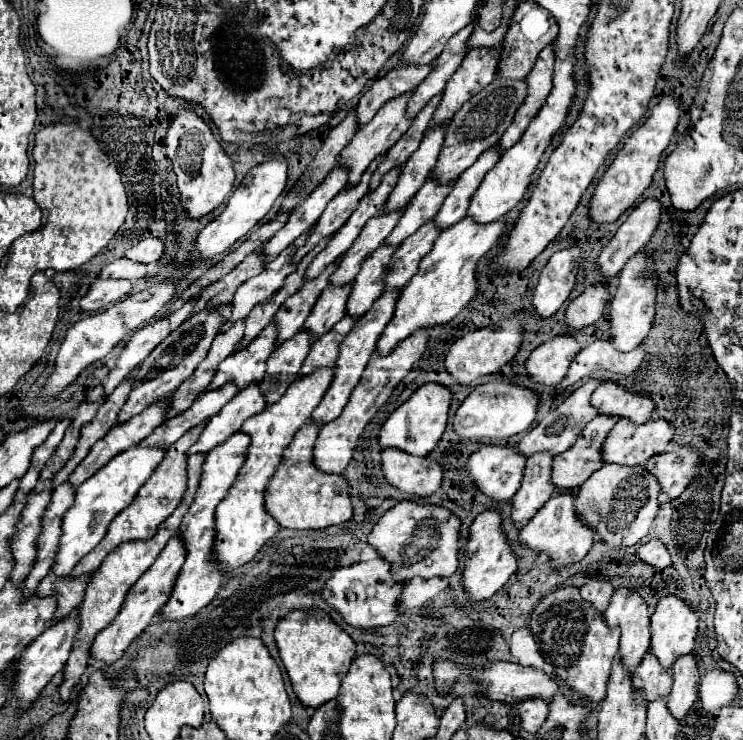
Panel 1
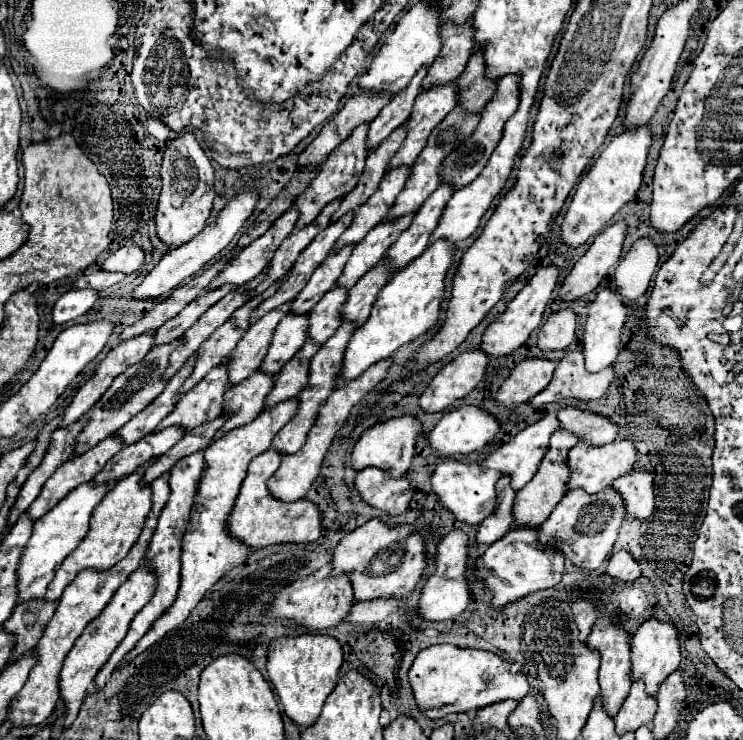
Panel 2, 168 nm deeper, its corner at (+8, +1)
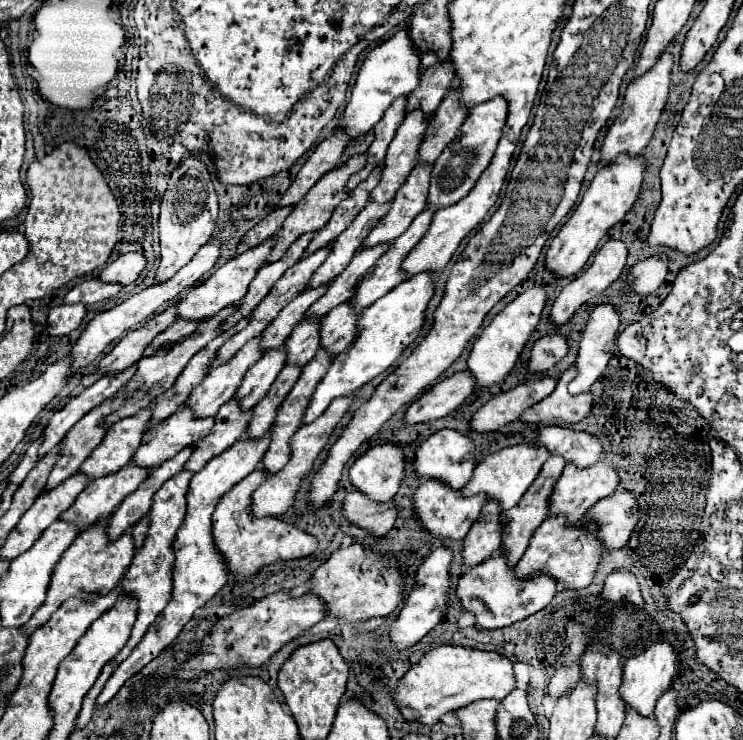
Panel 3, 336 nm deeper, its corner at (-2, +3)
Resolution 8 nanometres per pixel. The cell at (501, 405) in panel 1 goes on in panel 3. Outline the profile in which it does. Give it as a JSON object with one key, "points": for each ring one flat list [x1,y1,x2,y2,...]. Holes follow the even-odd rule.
{"points":[[444,428,440,432,434,432,428,440,424,440,420,444,420,448,416,450,414,470,418,476,438,478,438,480,450,484,452,488,464,488,476,468,476,460,474,460,476,448,474,446,476,444,468,434,460,434,454,428]]}

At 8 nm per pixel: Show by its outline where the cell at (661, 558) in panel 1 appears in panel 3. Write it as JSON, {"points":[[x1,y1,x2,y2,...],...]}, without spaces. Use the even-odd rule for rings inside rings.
{"points":[[620,568,620,570,614,570,612,574,608,574,604,588,602,588,602,596,610,602,626,600,634,606,644,604,642,594,640,594,640,586,638,586,638,578,628,568]]}

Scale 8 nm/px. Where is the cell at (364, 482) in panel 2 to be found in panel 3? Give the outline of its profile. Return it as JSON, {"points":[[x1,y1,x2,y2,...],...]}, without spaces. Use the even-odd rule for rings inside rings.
{"points":[[352,490,344,498,344,516,366,530,370,530,374,536,384,536,392,530,396,518,398,518,398,506,394,500,390,504,374,504,368,496,362,496,358,490]]}

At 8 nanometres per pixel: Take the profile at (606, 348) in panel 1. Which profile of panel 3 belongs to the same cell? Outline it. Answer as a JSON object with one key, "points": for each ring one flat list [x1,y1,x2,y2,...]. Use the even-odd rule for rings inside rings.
{"points":[[570,366,558,380,556,384,556,390,544,398,542,402,530,406,526,412,522,412,520,420,524,422,548,422,552,418,560,418,556,422,560,424,572,424,572,422,578,422,582,420,584,416,590,414,592,406,594,406,594,396,592,392,582,392,578,396,570,396,568,392,568,384,570,380,574,380,578,368]]}

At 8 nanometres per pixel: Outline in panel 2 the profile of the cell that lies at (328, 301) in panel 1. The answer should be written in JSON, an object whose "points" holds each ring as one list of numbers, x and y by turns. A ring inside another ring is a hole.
{"points":[[286,314,274,330,272,344,264,356,264,362,260,364,260,372,276,376,280,368,302,348,304,342,304,314]]}

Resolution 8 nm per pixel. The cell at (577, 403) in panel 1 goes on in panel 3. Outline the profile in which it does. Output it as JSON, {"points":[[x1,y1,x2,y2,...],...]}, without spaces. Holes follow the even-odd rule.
{"points":[[524,442,524,444,516,444,510,448,502,448,494,454,488,454,474,470,474,476,470,478,470,484,466,484,466,488,462,490,464,496,472,496,476,492,486,492,490,498,500,500,502,510,510,510,514,504,518,504,518,500,526,494,528,486,536,480,542,464,546,462,548,452,546,448,538,448,538,444,534,442]]}

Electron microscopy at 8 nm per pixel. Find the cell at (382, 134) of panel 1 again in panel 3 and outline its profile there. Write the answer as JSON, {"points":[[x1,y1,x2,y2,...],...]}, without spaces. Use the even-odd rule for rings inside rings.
{"points":[[366,152,348,158,346,164,342,164,342,168,334,168,334,170,326,172,326,174,310,188,310,192,294,206,294,210,290,212,290,216,284,220,282,228,278,230,280,240,276,242,276,246,274,246,272,254,270,254,270,262,280,260,282,254,288,250,288,246,290,246,298,236,302,236,302,234,306,234,306,232,316,232,316,230,320,230,320,228,326,226,326,222,330,220,334,208,344,200,344,196,348,196,346,184,348,184,348,180,350,180,350,176,356,174,356,172,360,172,364,166,366,166]]}

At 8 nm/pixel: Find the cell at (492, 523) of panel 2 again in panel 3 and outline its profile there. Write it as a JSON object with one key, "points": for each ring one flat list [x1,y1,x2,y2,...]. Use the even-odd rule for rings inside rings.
{"points":[[488,500,488,504,482,508,478,522,464,538,464,562,468,566,476,566,502,550,504,524,500,516,502,508,498,508,494,500]]}

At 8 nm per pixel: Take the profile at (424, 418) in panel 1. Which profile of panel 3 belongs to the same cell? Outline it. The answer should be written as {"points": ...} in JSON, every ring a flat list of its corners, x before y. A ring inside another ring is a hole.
{"points":[[392,442,378,444,360,454,350,468,350,482,376,502,396,496,404,480,404,450]]}

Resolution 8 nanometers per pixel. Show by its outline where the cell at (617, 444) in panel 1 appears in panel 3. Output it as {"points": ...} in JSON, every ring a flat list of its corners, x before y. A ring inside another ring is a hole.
{"points":[[598,462,592,464,590,468,574,468,574,464,566,464,562,476,558,478,556,486,554,486,554,494,550,498,550,514,548,516,556,516,556,514,566,514,568,520,574,524,578,522,600,498,610,496,616,488,618,488,620,480,618,480,618,472,614,472,614,466,608,462]]}

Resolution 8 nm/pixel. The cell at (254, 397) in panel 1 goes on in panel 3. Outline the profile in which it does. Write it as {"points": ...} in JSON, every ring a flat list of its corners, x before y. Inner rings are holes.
{"points":[[192,446,190,448,182,448,182,452,178,452,178,456,174,456,174,460,166,460,166,464,162,464,162,468,156,468,140,486,138,490,134,490,132,494,128,494,122,504,116,508,116,512,110,518,110,528,108,534,110,538,118,538,120,534,124,534,130,526,134,526,148,510,150,510,150,500,154,496,154,492,158,492,158,488,172,478,174,474,178,474,186,460,192,454]]}

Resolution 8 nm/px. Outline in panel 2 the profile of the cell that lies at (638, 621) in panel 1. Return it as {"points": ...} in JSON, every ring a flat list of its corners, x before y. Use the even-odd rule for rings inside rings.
{"points":[[604,616,598,618,588,640,586,646,590,650,598,650,600,652,600,672,598,672,598,682,600,682,600,702,606,710,608,716,616,716,624,698,628,696,628,690,632,686,632,678,630,678,630,670,632,670,632,662,630,662,630,636,628,632,624,632,614,618]]}

